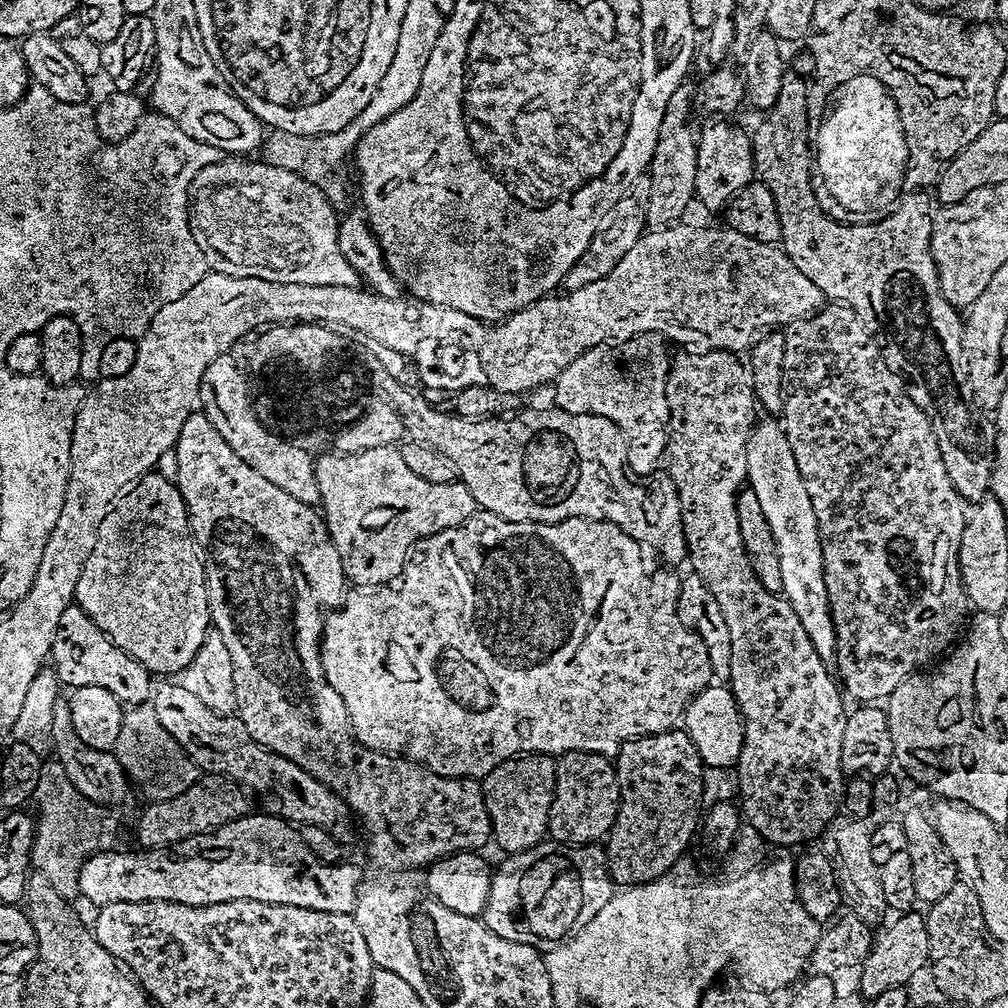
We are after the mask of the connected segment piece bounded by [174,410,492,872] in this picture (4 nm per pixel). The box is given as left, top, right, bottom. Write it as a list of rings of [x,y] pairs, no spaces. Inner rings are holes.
[[[193,411],[192,415],[182,422],[182,430],[176,439],[174,457],[176,456],[176,476],[174,483],[176,489],[182,494],[184,505],[188,511],[188,526],[199,547],[202,549],[204,561],[204,576],[208,580],[208,614],[211,627],[218,634],[222,634],[226,647],[230,649],[230,658],[234,662],[234,694],[236,695],[235,715],[240,717],[242,726],[250,730],[250,738],[258,742],[263,748],[269,748],[274,754],[282,754],[282,758],[290,758],[302,770],[306,770],[318,782],[322,782],[334,794],[338,794],[347,802],[348,807],[358,817],[359,827],[368,835],[368,856],[380,868],[388,872],[400,872],[403,868],[416,868],[433,864],[444,856],[451,856],[453,852],[471,852],[480,850],[484,843],[489,843],[492,835],[492,823],[486,810],[484,801],[484,789],[475,779],[453,778],[440,776],[436,772],[430,772],[427,768],[413,764],[411,760],[393,758],[383,752],[375,752],[356,741],[356,733],[352,731],[352,724],[348,720],[346,702],[338,698],[338,690],[330,686],[328,679],[324,677],[322,670],[322,658],[320,657],[320,638],[324,634],[324,617],[329,610],[335,610],[344,603],[346,595],[346,577],[342,570],[342,558],[338,558],[338,550],[328,533],[328,525],[324,523],[323,515],[313,505],[298,502],[298,498],[290,498],[286,490],[278,490],[267,478],[262,478],[258,470],[246,466],[234,450],[230,450],[229,444],[214,430],[210,424],[210,418],[204,416],[203,411]]]

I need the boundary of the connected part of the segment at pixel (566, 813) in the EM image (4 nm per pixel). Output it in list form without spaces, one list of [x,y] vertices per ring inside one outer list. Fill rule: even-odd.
[[[565,752],[556,760],[556,785],[548,815],[548,836],[557,844],[573,846],[603,841],[614,826],[619,805],[620,791],[616,766],[609,757],[599,756],[596,752]]]

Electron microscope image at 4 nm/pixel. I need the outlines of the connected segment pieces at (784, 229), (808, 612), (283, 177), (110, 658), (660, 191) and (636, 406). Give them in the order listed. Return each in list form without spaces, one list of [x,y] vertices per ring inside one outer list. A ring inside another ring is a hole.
[[[785,75],[782,82],[782,88],[778,90],[778,100],[774,102],[774,106],[767,109],[763,113],[764,121],[757,126],[756,132],[751,133],[752,138],[752,161],[756,167],[755,175],[768,187],[770,194],[774,194],[774,206],[778,206],[778,222],[780,223],[780,244],[784,249],[784,253],[790,258],[790,262],[794,262],[794,266],[798,266],[798,270],[802,270],[802,274],[806,274],[806,278],[810,278],[810,282],[814,282],[814,286],[818,286],[818,290],[829,301],[847,304],[849,308],[854,310],[857,318],[863,322],[865,328],[872,333],[875,341],[880,346],[880,353],[884,355],[886,366],[890,366],[890,370],[894,374],[898,374],[904,382],[904,387],[908,390],[908,397],[914,402],[914,406],[918,406],[918,410],[922,410],[926,414],[926,418],[932,423],[932,429],[936,435],[938,442],[938,450],[942,454],[942,462],[946,462],[946,474],[950,474],[950,482],[954,482],[954,490],[960,495],[961,500],[965,502],[979,502],[989,495],[992,487],[992,468],[996,464],[996,425],[991,419],[988,420],[979,411],[972,412],[973,405],[960,397],[960,392],[956,389],[956,360],[963,357],[964,347],[962,346],[962,334],[964,333],[964,321],[961,313],[955,308],[949,300],[944,297],[940,289],[940,279],[938,278],[938,270],[936,263],[932,257],[932,221],[934,219],[934,207],[928,201],[929,193],[921,190],[910,194],[898,206],[898,210],[894,210],[894,214],[890,214],[886,218],[882,218],[878,222],[870,222],[869,224],[841,224],[839,219],[833,218],[823,207],[816,205],[816,192],[812,189],[812,180],[814,184],[814,149],[810,143],[810,125],[808,123],[808,84],[800,76]]]
[[[764,419],[753,427],[748,439],[747,483],[754,490],[754,494],[758,494],[762,514],[766,514],[766,522],[770,522],[774,542],[778,542],[778,559],[782,565],[784,587],[782,595],[790,602],[794,614],[798,614],[798,622],[802,622],[806,634],[810,634],[810,642],[814,642],[818,654],[828,658],[836,650],[836,631],[826,594],[818,518],[814,518],[810,494],[806,494],[802,474],[798,474],[798,462],[794,462],[794,450],[790,450],[790,442],[783,427],[777,421],[776,424],[772,421],[775,419]]]
[[[223,158],[198,171],[188,192],[188,221],[194,234],[194,242],[205,254],[206,262],[211,271],[230,274],[231,276],[249,276],[262,278],[266,282],[298,282],[302,286],[350,286],[357,287],[358,277],[354,266],[342,258],[342,250],[338,250],[338,212],[331,201],[324,196],[322,189],[303,179],[298,173],[291,172],[282,165],[272,165],[265,162],[251,164],[248,158]]]
[[[72,603],[62,610],[62,618],[58,622],[58,630],[54,630],[54,642],[50,653],[50,668],[61,685],[68,684],[69,689],[82,686],[102,686],[102,690],[110,690],[114,698],[118,698],[125,706],[145,703],[154,691],[154,676],[142,662],[138,662],[130,654],[126,654],[80,609],[80,605]]]
[[[687,83],[678,86],[674,94],[670,94],[670,102],[666,102],[666,110],[662,114],[662,126],[658,130],[658,142],[654,146],[652,160],[648,164],[646,175],[650,178],[651,190],[648,191],[648,214],[647,223],[652,226],[671,226],[681,219],[680,216],[688,208],[688,203],[693,203],[696,195],[694,186],[694,174],[696,173],[696,142],[694,128],[688,125],[688,106],[694,102],[694,92]]]
[[[655,332],[634,336],[623,343],[601,344],[574,358],[554,381],[555,407],[570,414],[598,414],[618,426],[628,447],[629,473],[636,478],[651,477],[659,464],[661,467],[668,447],[666,378],[670,352],[664,347],[664,337]]]

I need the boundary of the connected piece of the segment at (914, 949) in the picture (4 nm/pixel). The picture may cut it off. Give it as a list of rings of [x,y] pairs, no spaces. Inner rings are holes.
[[[919,911],[901,913],[897,915],[892,924],[891,922],[873,941],[871,951],[860,966],[860,988],[859,995],[863,996],[865,1001],[871,1002],[878,998],[878,994],[891,990],[894,986],[906,986],[910,980],[920,971],[927,969],[929,965],[930,938],[929,931],[926,930],[926,918]]]

